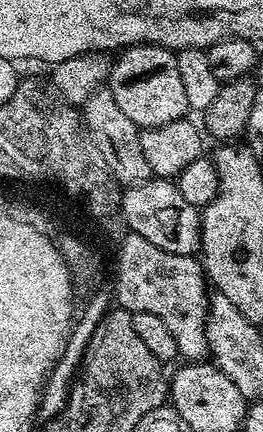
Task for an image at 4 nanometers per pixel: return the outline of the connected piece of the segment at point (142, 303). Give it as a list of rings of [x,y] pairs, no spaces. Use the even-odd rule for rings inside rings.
[[[128,232],[115,250],[115,303],[130,313],[145,312],[162,318],[174,338],[177,353],[188,362],[203,361],[209,355],[206,318],[210,299],[203,263],[195,255],[170,254],[170,250],[146,242],[137,232]]]

